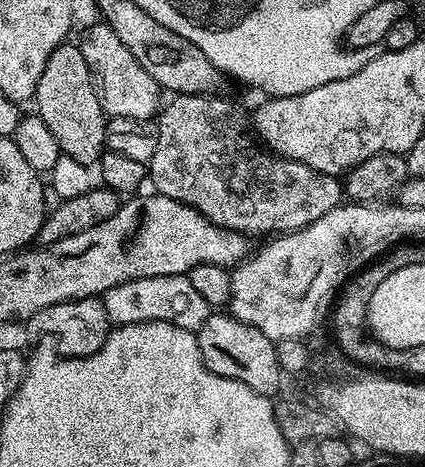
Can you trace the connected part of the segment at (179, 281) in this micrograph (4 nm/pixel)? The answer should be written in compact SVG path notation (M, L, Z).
M182 273L158 275L157 277L139 277L130 279L130 283L118 283L102 295L106 315L113 326L147 321L165 321L174 323L183 329L198 330L204 320L210 316L210 306L198 291L194 291L188 276Z

